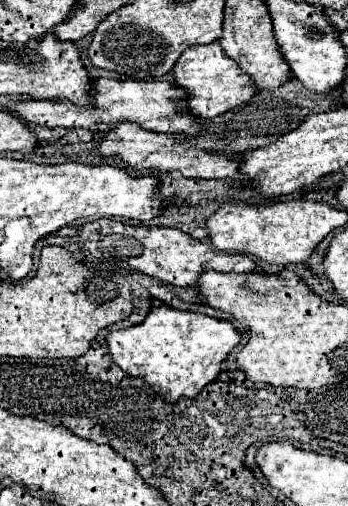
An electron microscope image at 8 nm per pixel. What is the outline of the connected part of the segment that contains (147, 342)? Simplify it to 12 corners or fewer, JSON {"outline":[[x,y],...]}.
{"outline":[[152,308],[106,334],[112,360],[164,400],[194,398],[238,330]]}

